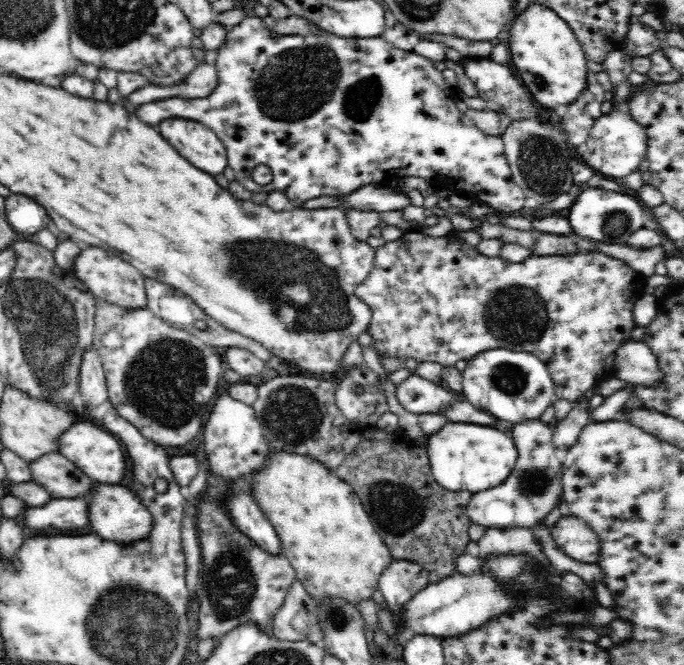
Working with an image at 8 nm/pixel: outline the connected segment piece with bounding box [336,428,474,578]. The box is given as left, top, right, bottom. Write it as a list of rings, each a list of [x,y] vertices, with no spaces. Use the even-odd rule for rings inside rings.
[[[366,428],[356,450],[348,454],[336,476],[352,484],[396,560],[422,564],[424,570],[434,570],[438,576],[448,578],[454,572],[454,556],[464,554],[464,546],[470,542],[472,520],[466,516],[466,506],[474,494],[446,490],[434,480],[426,442],[428,436],[424,440],[410,440],[402,428],[394,432]],[[410,482],[414,482],[412,488]]]

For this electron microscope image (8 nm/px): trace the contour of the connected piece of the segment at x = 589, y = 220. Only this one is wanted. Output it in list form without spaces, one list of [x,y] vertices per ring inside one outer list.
[[[590,188],[578,196],[578,200],[568,208],[568,222],[574,234],[586,240],[594,242],[604,242],[604,244],[624,244],[636,230],[640,228],[654,228],[654,214],[638,204],[632,196],[628,194],[616,194],[616,192],[606,192],[600,188]]]

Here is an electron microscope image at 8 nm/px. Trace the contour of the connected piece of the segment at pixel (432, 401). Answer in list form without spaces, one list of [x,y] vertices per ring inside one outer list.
[[[410,376],[396,386],[398,404],[410,414],[440,414],[448,404],[458,402],[458,396],[452,394],[446,386],[428,382],[422,376]]]

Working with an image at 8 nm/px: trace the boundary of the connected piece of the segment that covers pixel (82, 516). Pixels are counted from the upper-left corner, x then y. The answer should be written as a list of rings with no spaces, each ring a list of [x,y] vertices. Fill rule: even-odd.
[[[60,498],[60,500],[48,500],[44,506],[28,506],[26,512],[18,518],[28,530],[34,530],[38,534],[60,528],[60,530],[72,530],[72,528],[84,528],[88,526],[86,518],[88,502],[86,498]]]

